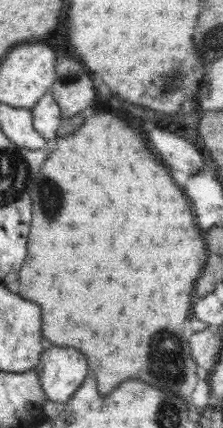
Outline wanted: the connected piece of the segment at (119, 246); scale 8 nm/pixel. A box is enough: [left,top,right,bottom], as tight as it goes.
[18,110,207,403]

